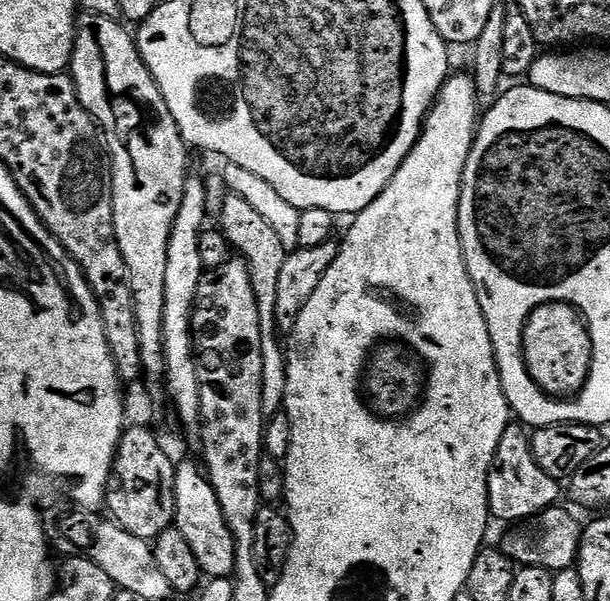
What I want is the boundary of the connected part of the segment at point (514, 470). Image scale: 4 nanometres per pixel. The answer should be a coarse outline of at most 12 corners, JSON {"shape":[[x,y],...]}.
{"shape":[[511,423],[488,471],[495,522],[526,522],[559,504],[560,482]]}

